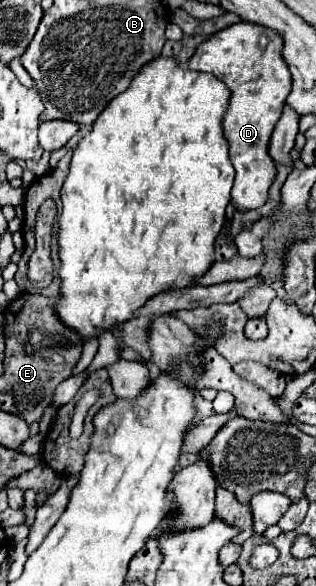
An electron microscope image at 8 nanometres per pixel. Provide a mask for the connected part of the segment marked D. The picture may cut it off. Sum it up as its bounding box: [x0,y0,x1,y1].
[188,22,292,212]

